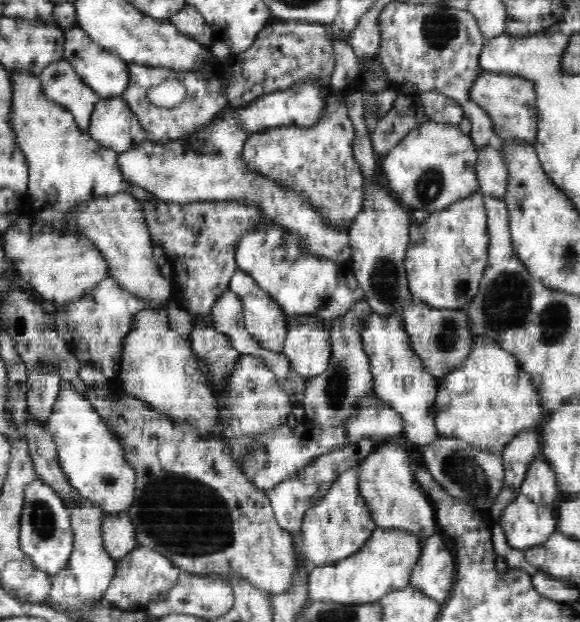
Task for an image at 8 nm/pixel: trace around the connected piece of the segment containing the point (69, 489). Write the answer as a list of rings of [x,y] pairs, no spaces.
[[[28,417],[27,443],[29,456],[33,460],[39,478],[49,484],[68,505],[75,505],[84,499],[71,484],[65,472],[61,470],[58,451],[53,436],[45,426],[39,426],[33,417]]]

